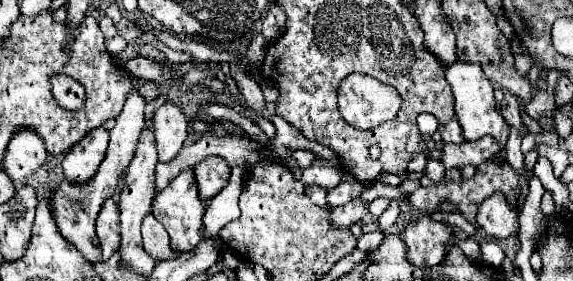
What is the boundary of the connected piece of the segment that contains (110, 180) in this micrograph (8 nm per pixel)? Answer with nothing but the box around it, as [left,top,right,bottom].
[53,91,145,263]

